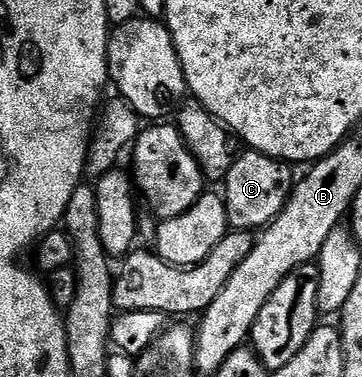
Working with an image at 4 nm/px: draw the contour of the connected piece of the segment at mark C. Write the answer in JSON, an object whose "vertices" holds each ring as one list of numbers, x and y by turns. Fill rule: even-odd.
{"vertices":[[244,150,230,166,230,174,222,181,222,195,229,225,236,230,263,230,282,214,292,194,293,169,283,160,275,160,261,152]]}

